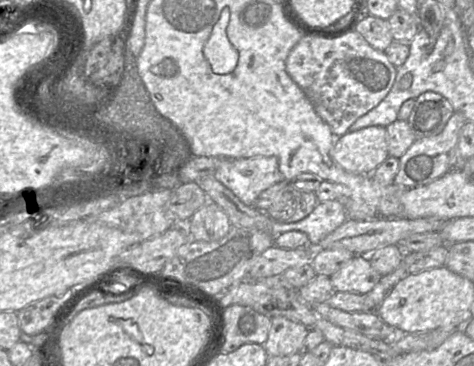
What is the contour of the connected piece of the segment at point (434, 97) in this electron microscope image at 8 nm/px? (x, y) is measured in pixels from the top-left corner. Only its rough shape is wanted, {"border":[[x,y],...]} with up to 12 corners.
{"border":[[442,95],[415,99],[408,124],[416,139],[436,136],[454,114]]}

